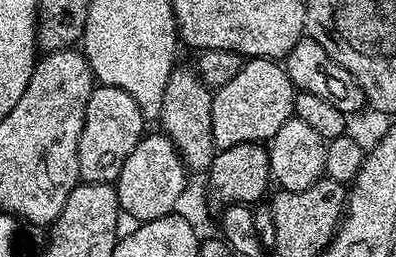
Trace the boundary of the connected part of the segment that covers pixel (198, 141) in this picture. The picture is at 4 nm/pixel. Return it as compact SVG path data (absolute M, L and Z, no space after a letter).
M194 66L176 67L169 73L169 85L165 89L165 98L161 100L161 113L157 120L162 134L168 135L173 145L183 158L183 166L188 172L206 173L211 169L211 162L216 153L213 141L213 101L212 88L206 87L199 79L198 70Z

